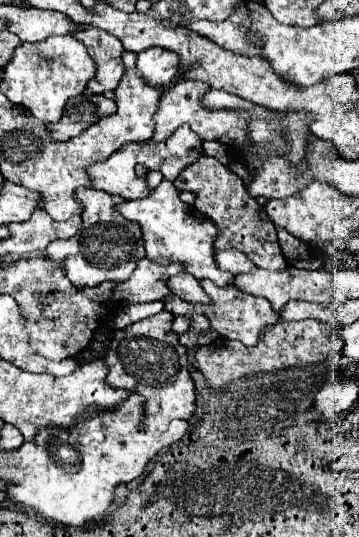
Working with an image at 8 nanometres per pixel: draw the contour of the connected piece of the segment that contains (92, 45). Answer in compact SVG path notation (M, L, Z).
M97 27L77 29L73 37L87 45L87 51L91 51L91 57L95 57L95 63L97 63L97 75L95 75L95 81L91 81L89 89L93 93L113 91L119 85L123 75L121 41L115 35Z

